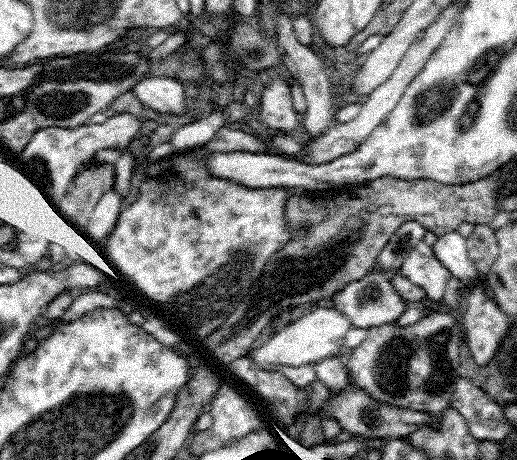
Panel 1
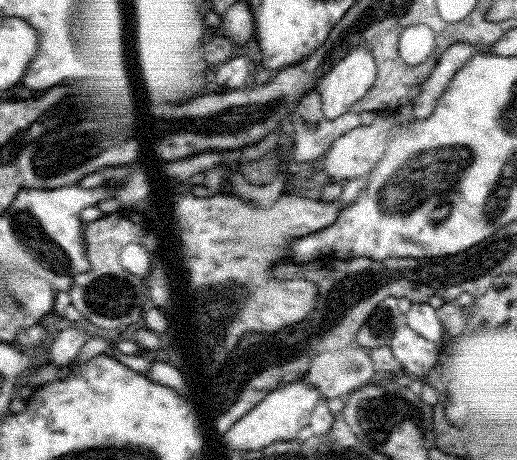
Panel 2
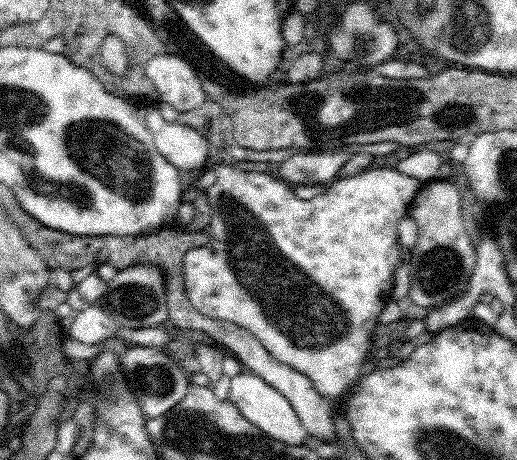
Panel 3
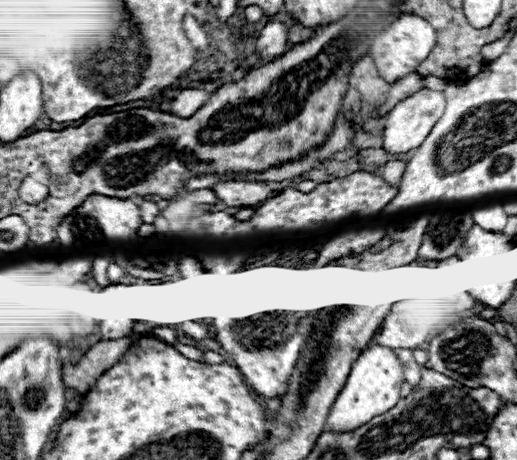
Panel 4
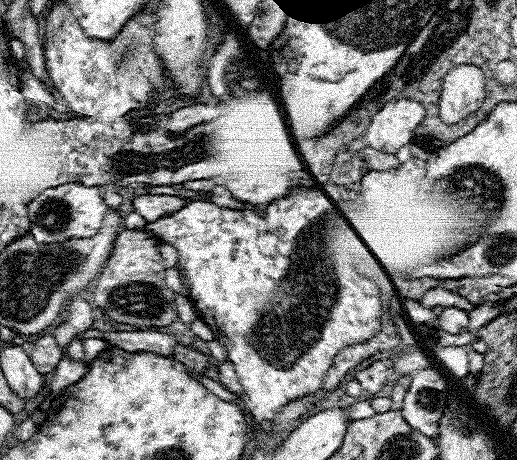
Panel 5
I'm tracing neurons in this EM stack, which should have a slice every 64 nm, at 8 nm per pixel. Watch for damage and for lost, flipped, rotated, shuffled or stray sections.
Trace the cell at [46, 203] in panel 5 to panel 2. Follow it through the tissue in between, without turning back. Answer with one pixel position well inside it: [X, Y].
[38, 241]

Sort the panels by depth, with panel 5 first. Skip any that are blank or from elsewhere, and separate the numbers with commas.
5, 3, 4, 2, 1

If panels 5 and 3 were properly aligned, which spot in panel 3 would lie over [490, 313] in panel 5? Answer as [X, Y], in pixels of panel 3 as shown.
[60, 280]

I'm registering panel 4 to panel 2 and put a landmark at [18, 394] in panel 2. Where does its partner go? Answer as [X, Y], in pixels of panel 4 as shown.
[76, 392]

